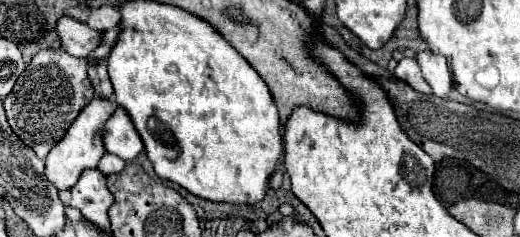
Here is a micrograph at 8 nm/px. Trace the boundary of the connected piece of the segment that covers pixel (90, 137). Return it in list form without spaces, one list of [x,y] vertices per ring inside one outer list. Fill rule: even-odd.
[[[94,96],[94,100],[78,114],[78,118],[74,120],[74,124],[70,126],[70,130],[66,132],[66,136],[62,138],[62,142],[58,142],[50,154],[46,156],[46,178],[62,192],[62,190],[70,190],[80,174],[86,168],[96,168],[100,158],[104,156],[104,148],[102,148],[102,138],[100,138],[100,130],[102,130],[102,122],[106,122],[106,118],[110,118],[110,114],[116,110],[116,102],[110,98],[98,98]]]

